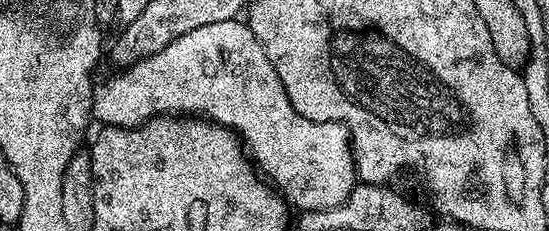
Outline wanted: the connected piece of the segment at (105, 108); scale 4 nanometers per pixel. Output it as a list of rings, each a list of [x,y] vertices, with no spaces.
[[[242,20],[226,21],[225,23],[209,23],[209,27],[197,27],[197,31],[189,31],[185,35],[181,35],[177,39],[173,39],[165,47],[161,47],[159,51],[148,57],[142,57],[138,61],[132,62],[126,66],[116,77],[111,77],[108,81],[103,81],[94,86],[91,94],[91,116],[100,126],[108,125],[142,125],[143,122],[151,120],[152,117],[161,117],[164,115],[202,115],[208,121],[216,121],[219,125],[231,129],[237,134],[240,142],[245,146],[246,152],[249,154],[250,160],[253,162],[256,170],[278,192],[281,194],[288,206],[294,207],[296,210],[312,213],[313,211],[321,211],[329,207],[335,207],[345,201],[348,195],[352,193],[357,184],[357,174],[355,171],[355,157],[351,154],[351,134],[347,132],[347,128],[340,121],[314,121],[313,119],[305,119],[305,115],[301,115],[293,107],[293,103],[289,103],[289,95],[285,91],[285,87],[281,83],[281,79],[277,75],[277,71],[273,67],[273,63],[269,63],[269,55],[265,55],[265,51],[261,47],[261,43],[257,39],[257,35],[253,35],[251,26]]]

